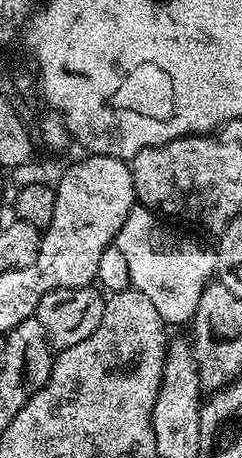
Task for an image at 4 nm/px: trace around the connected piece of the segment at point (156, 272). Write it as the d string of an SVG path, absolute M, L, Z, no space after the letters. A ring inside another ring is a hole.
M133 208L126 223L122 223L114 244L122 255L126 255L132 285L142 291L142 295L146 295L154 307L158 307L160 318L165 323L172 324L173 321L176 325L187 326L196 313L204 288L213 280L216 254L211 248L203 249L198 242L187 241L184 237L174 238L171 245L164 238L163 231L156 229L156 221L158 217L153 210Z

